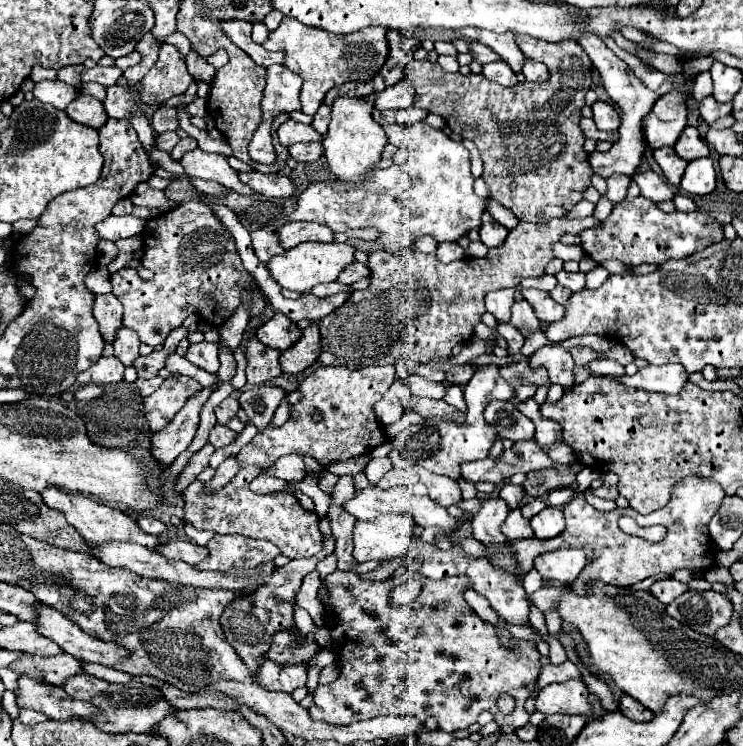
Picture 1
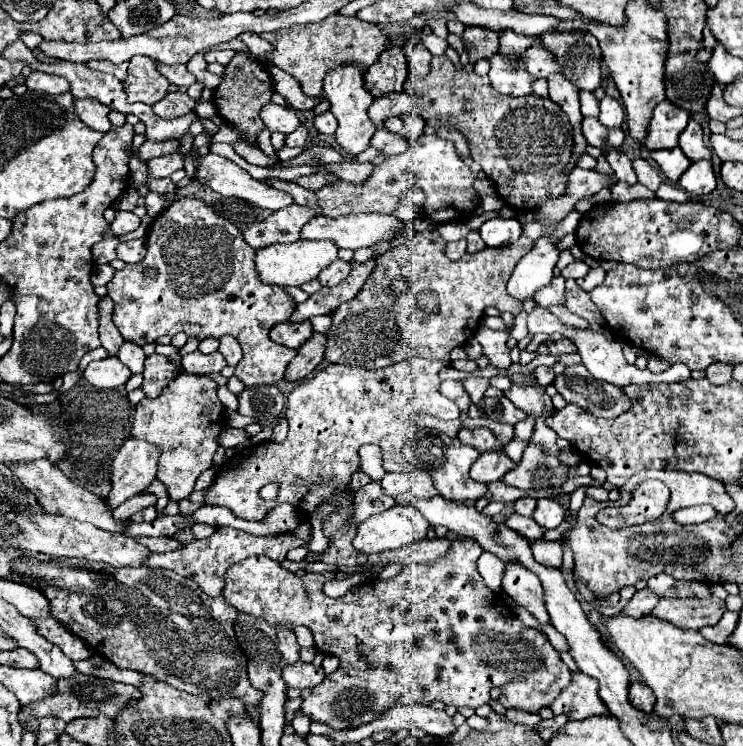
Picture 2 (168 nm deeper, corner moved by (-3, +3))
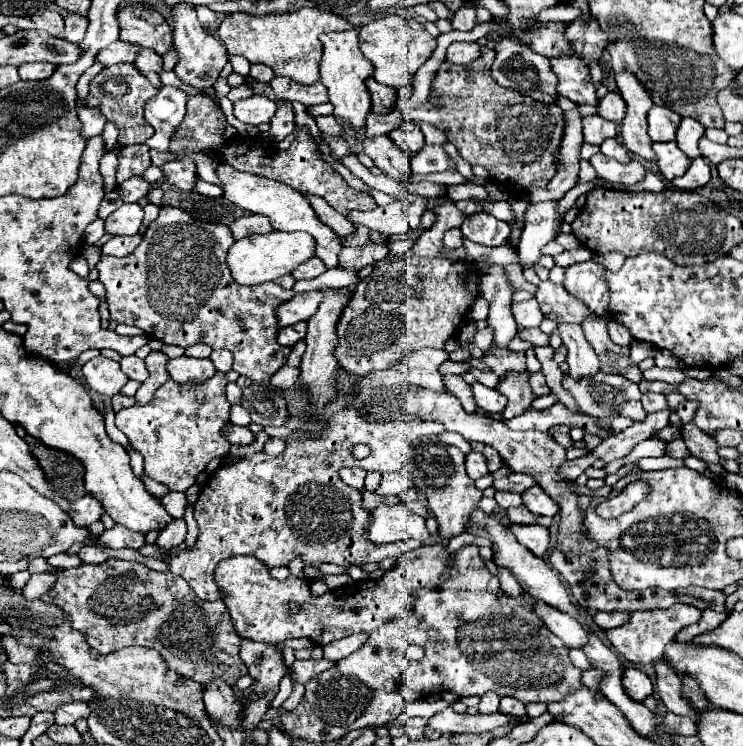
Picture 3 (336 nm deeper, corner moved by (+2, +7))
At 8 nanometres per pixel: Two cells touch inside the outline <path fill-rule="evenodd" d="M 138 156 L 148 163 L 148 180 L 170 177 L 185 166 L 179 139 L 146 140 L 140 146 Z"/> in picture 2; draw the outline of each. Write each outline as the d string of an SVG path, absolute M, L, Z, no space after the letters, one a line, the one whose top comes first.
M166 139L159 142L154 140L146 140L139 150L139 158L146 163L156 157L172 153L180 147L179 139Z
M180 147L172 153L148 160L148 180L170 177L173 172L184 168L184 160L184 154Z

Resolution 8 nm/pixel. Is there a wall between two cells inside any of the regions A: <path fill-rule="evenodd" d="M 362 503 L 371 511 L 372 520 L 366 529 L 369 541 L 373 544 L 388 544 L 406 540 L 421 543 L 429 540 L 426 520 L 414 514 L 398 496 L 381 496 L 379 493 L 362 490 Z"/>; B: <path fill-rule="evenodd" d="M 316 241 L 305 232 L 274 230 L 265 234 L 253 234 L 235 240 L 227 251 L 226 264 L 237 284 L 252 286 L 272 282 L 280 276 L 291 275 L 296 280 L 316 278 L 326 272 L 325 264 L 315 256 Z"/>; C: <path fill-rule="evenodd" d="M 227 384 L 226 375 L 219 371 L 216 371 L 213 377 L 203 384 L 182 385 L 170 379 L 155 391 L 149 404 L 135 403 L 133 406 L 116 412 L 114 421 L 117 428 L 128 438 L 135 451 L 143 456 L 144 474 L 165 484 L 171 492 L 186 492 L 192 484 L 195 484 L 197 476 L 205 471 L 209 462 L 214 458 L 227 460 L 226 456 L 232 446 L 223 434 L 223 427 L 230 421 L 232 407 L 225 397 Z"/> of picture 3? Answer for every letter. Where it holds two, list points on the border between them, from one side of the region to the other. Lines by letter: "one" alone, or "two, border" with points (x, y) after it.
A: two, border (399, 501), (393, 504), (381, 504), (371, 511)
B: two, border (315, 256), (301, 263), (290, 274)
C: one

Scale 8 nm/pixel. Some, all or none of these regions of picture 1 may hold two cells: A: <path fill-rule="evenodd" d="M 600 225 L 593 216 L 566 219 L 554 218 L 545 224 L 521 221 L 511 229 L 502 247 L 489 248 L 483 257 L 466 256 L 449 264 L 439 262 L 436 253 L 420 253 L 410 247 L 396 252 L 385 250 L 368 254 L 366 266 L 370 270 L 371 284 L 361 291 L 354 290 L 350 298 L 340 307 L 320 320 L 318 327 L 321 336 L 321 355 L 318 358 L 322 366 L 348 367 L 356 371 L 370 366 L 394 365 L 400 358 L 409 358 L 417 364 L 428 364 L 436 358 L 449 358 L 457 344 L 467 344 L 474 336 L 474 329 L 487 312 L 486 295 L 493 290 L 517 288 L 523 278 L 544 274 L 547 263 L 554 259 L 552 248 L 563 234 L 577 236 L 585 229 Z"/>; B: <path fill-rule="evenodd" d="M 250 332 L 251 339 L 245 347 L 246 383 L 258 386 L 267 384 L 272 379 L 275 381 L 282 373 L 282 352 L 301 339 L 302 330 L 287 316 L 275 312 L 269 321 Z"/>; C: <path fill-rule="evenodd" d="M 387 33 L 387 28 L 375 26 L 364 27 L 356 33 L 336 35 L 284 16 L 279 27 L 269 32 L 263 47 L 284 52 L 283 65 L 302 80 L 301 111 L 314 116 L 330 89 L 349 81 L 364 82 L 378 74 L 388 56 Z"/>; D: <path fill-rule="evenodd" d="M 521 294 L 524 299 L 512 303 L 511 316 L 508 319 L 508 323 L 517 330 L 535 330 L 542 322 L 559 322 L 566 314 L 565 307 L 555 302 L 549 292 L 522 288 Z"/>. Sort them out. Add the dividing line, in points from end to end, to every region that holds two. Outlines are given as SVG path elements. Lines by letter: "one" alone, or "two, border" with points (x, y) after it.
A: one
B: two, border (256, 328), (254, 334), (263, 343), (281, 352)
C: one
D: two, border (524, 299), (530, 304), (534, 315), (541, 322)

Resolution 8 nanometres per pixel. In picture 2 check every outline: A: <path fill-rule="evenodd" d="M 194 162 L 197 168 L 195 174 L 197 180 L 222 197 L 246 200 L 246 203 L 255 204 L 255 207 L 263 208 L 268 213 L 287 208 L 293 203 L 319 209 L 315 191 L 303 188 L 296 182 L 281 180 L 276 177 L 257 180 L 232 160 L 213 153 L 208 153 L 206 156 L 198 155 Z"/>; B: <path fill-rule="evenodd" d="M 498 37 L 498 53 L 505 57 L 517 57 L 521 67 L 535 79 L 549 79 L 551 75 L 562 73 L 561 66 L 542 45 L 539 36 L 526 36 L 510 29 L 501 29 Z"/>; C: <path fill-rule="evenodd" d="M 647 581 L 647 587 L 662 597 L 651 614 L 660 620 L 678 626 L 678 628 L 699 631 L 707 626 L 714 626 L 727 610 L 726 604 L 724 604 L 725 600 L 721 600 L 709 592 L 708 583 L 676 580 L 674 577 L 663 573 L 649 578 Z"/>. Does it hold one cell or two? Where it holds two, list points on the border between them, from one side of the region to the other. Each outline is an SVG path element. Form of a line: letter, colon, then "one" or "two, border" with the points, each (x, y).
A: two, border (260, 181), (285, 191), (294, 202)
B: one
C: two, border (711, 595), (704, 598), (696, 596), (688, 598), (662, 598)

